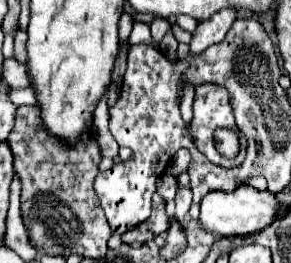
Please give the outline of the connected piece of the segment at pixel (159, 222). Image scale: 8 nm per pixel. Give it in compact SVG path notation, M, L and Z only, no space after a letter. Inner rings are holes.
M155 195L155 197L157 199L153 199L151 217L143 225L137 227L137 231L141 231L147 237L155 237L155 235L167 231L167 227L169 227L169 219L167 219L167 213L165 213L165 203L163 203L163 199L159 195Z

